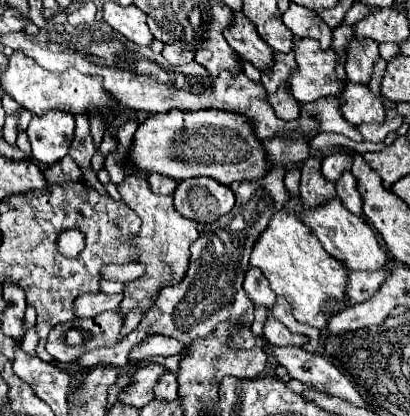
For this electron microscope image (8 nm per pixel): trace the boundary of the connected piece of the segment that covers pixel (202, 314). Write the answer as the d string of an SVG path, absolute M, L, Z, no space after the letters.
M299 131L295 139L291 135L279 135L275 139L265 139L265 147L269 151L269 161L273 169L259 181L241 181L231 183L237 203L233 211L219 217L215 223L203 227L199 239L191 245L189 269L181 283L165 287L155 305L144 314L141 323L135 331L131 331L125 341L113 347L101 347L89 353L83 353L81 359L75 361L75 371L91 369L95 365L109 365L109 367L123 367L127 365L129 349L141 343L149 334L167 335L179 339L185 347L189 347L197 337L207 337L219 323L227 321L243 321L247 325L253 323L253 303L249 301L247 293L243 291L243 277L249 267L249 255L255 245L255 239L263 233L269 225L271 217L283 209L289 199L289 193L283 185L283 177L287 173L287 165L297 161L305 161L309 149L309 137Z

